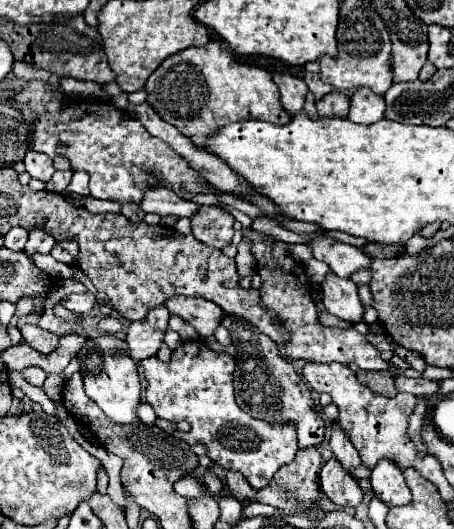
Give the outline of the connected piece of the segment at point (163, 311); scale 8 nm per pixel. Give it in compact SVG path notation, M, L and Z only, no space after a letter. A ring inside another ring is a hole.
M159 306L159 308L151 308L151 312L147 314L145 318L149 324L153 324L153 328L159 328L159 330L165 330L167 328L167 322L169 322L169 312L165 306Z

